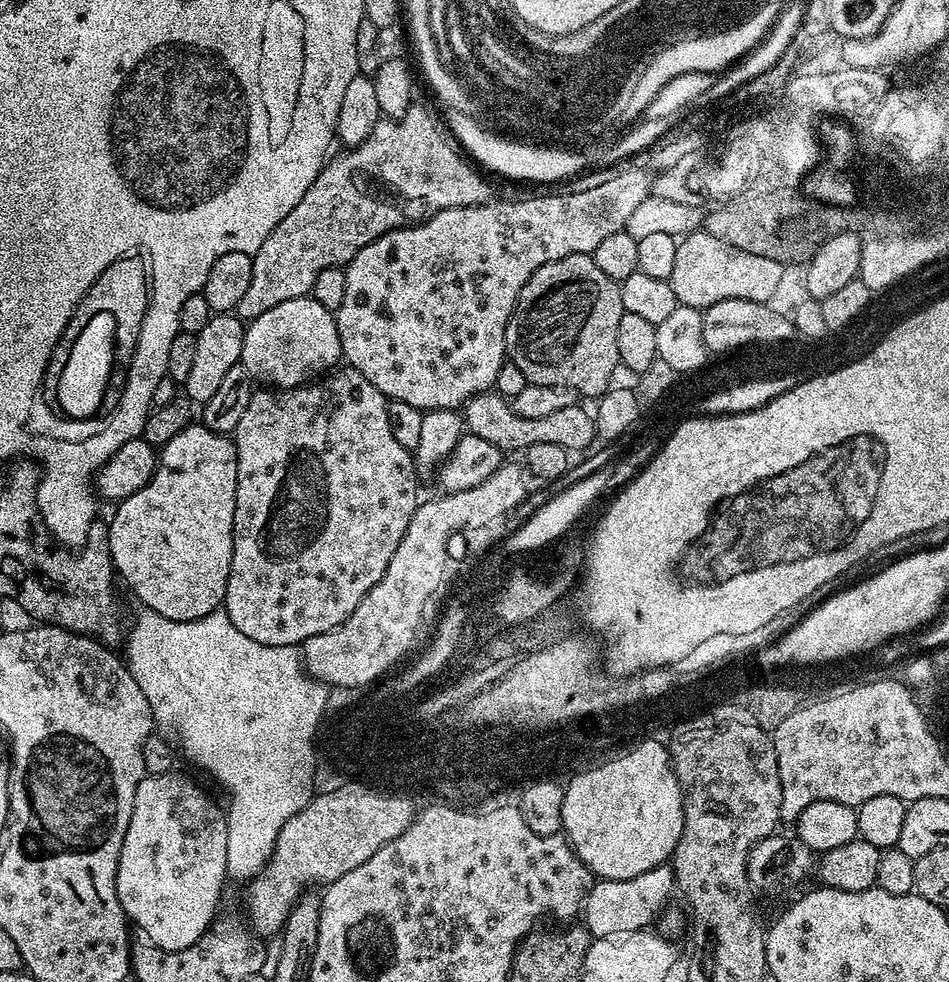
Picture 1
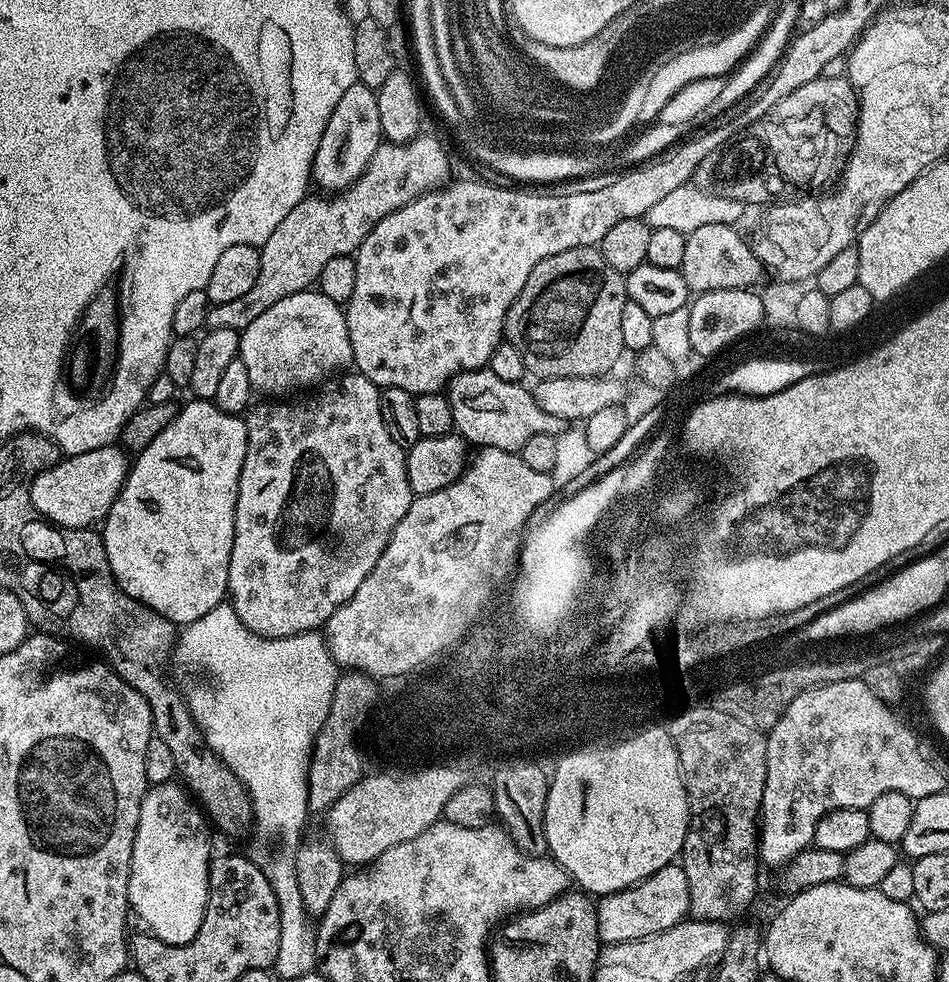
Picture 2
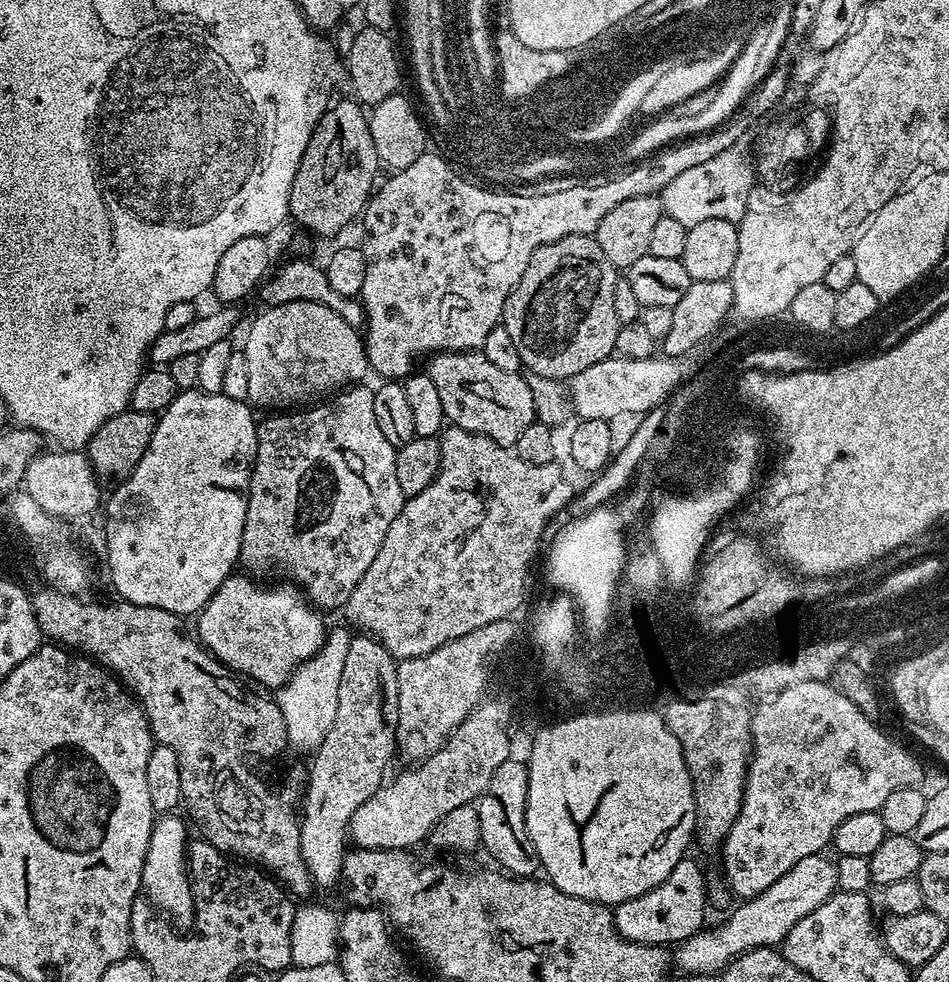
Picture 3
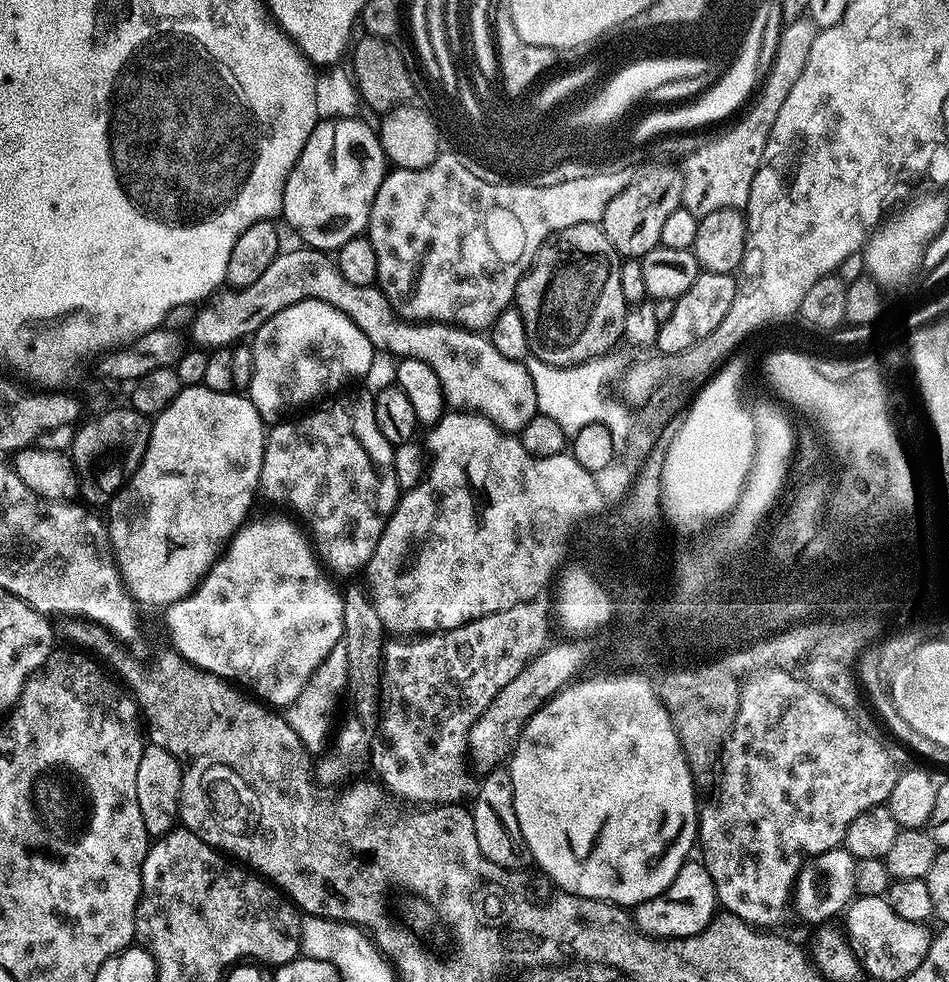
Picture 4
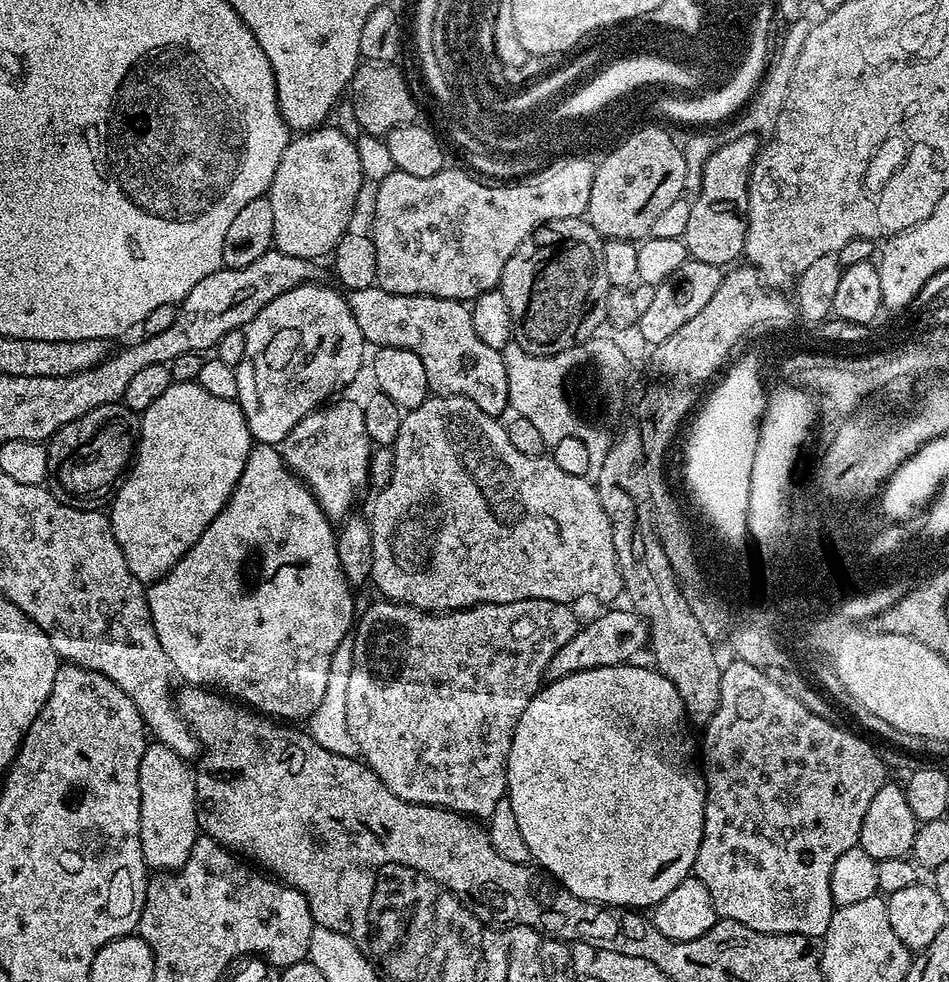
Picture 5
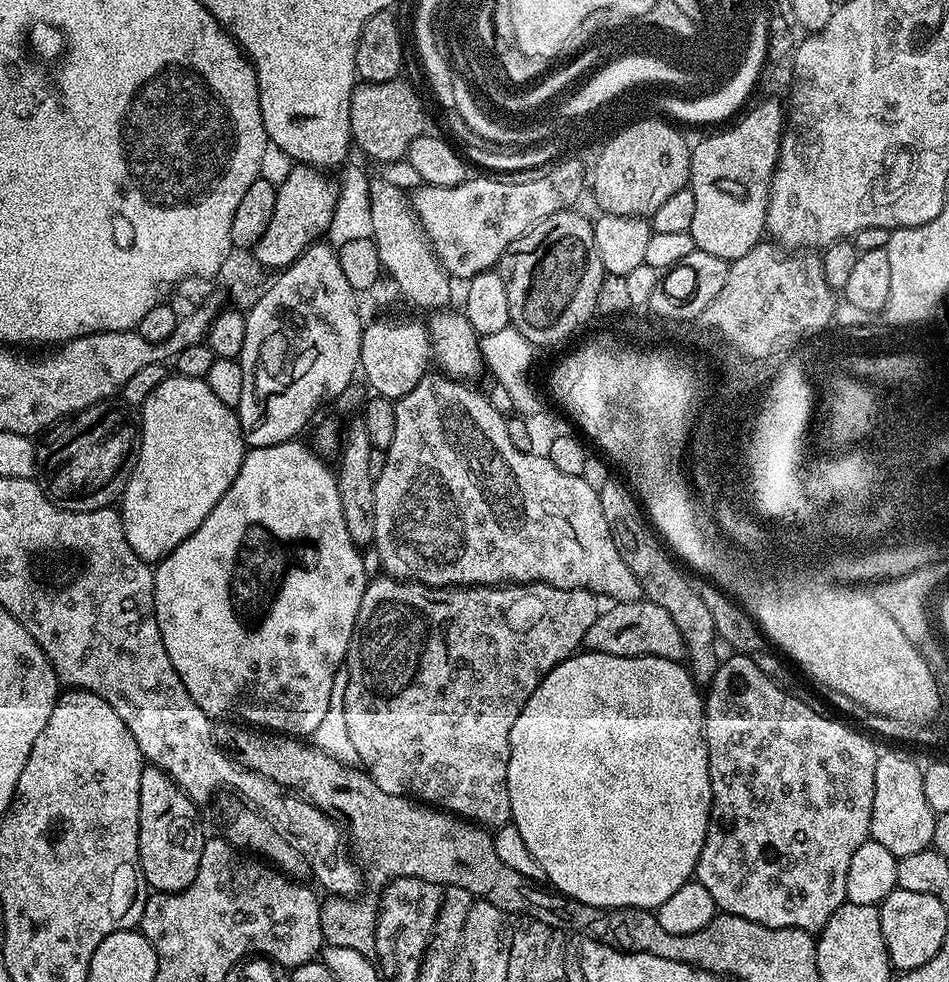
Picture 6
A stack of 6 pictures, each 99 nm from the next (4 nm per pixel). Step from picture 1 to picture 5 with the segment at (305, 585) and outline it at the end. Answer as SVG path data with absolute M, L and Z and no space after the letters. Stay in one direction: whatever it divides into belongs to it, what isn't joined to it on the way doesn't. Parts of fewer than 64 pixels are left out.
M333 399L306 414L279 445L288 469L307 484L320 509L333 522L343 521L355 509L352 507L363 494L364 487L369 487L374 451L373 442L366 434L363 403L340 399Z

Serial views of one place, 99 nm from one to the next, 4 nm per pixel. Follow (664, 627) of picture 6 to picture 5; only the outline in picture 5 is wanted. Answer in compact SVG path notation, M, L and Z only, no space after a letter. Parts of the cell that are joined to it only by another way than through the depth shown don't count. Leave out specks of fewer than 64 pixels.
M616 608L613 612L604 612L601 616L594 617L585 628L583 625L582 630L577 631L576 638L566 642L566 646L562 646L558 654L554 654L547 675L552 680L561 680L571 672L599 668L601 664L626 664L635 661L640 647L649 643L650 633L647 620L639 612L627 611Z

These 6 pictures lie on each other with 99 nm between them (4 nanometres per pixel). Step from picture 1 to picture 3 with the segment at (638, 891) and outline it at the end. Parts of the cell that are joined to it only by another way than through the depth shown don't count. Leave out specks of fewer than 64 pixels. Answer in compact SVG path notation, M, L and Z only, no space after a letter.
M685 858L654 890L646 890L646 894L638 894L638 898L615 905L612 917L624 940L653 946L679 946L705 927L704 911L709 908L704 872L691 858Z

